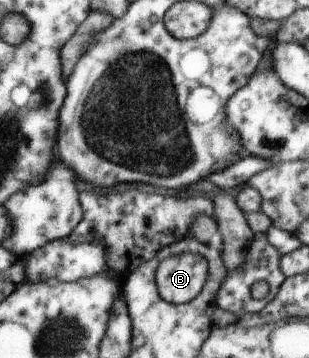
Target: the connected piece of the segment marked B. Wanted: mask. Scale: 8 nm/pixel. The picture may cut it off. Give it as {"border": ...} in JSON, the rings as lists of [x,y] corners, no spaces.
{"border":[[[181,252],[157,264],[154,282],[162,300],[184,304],[199,295],[207,277],[208,263],[204,257]]]}

